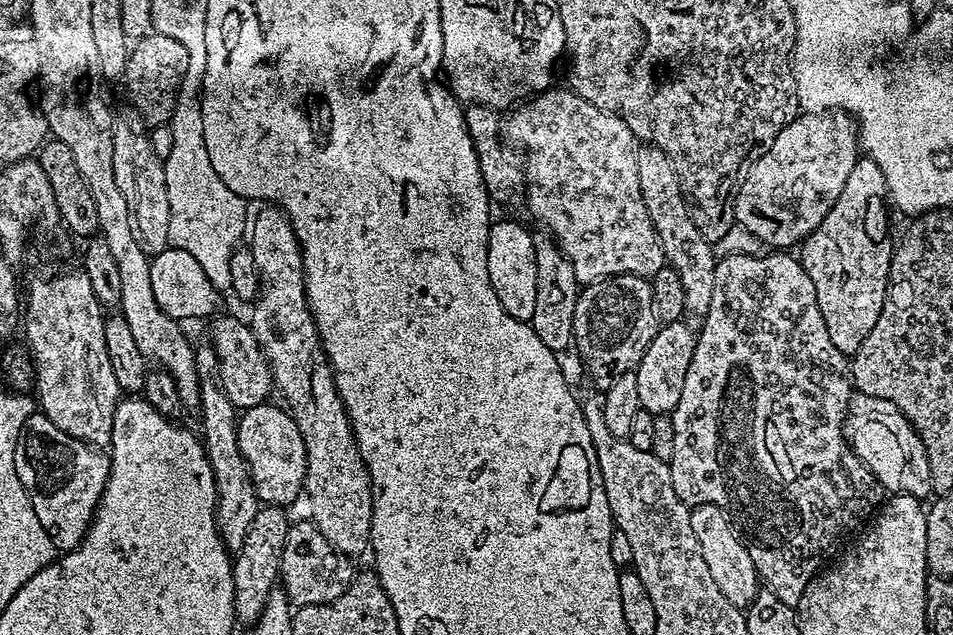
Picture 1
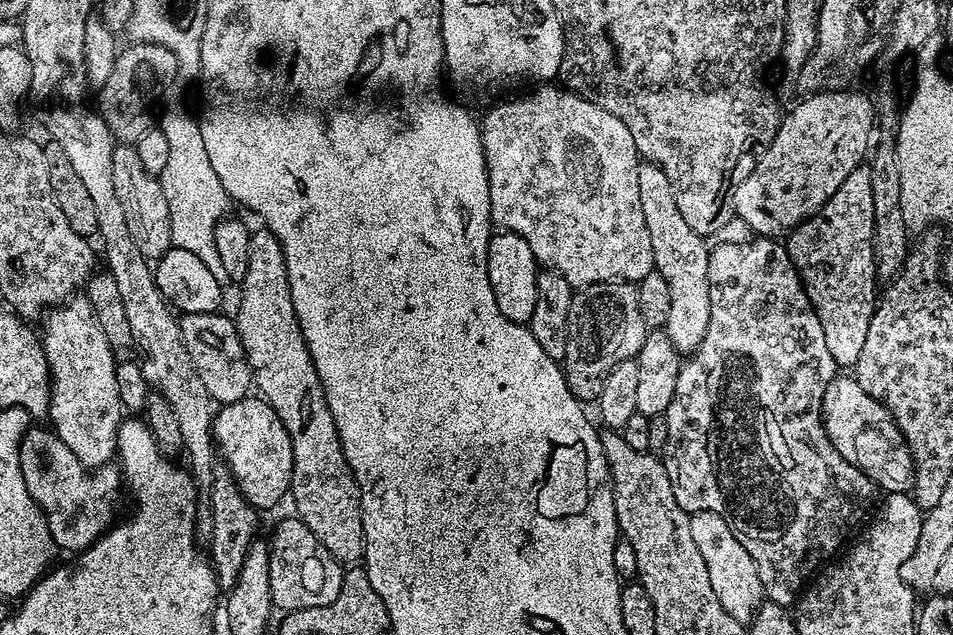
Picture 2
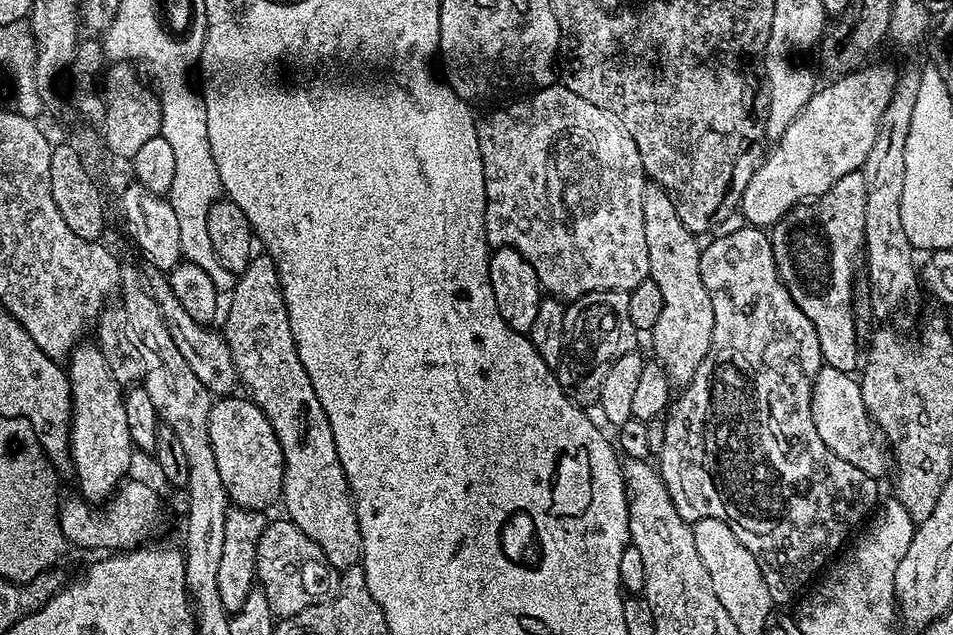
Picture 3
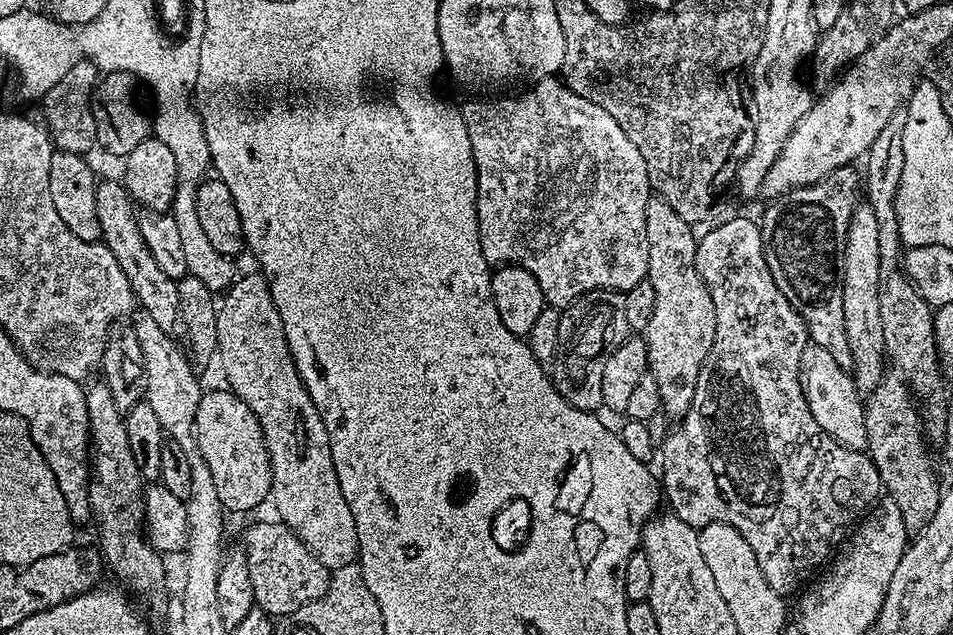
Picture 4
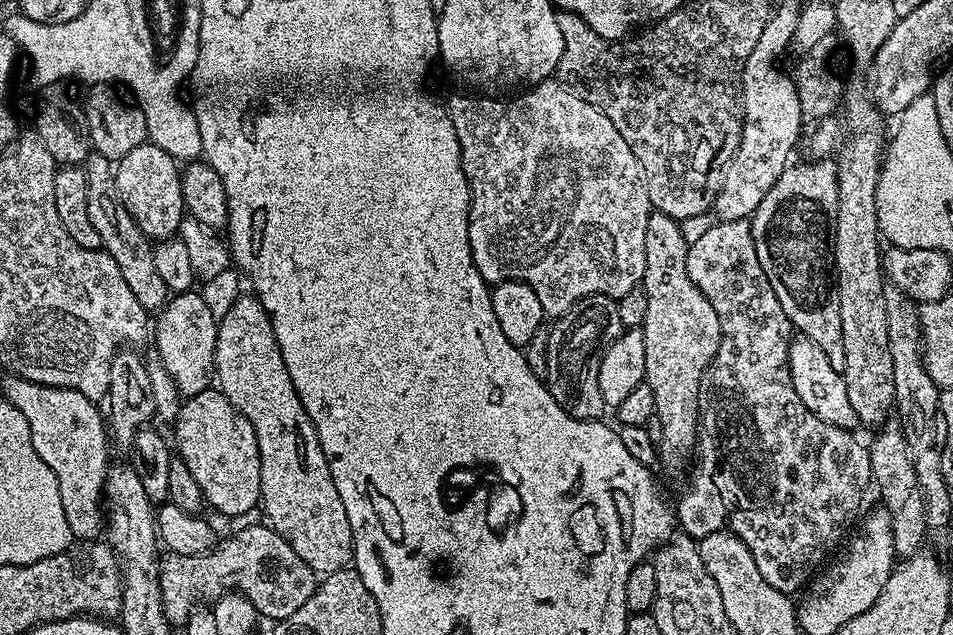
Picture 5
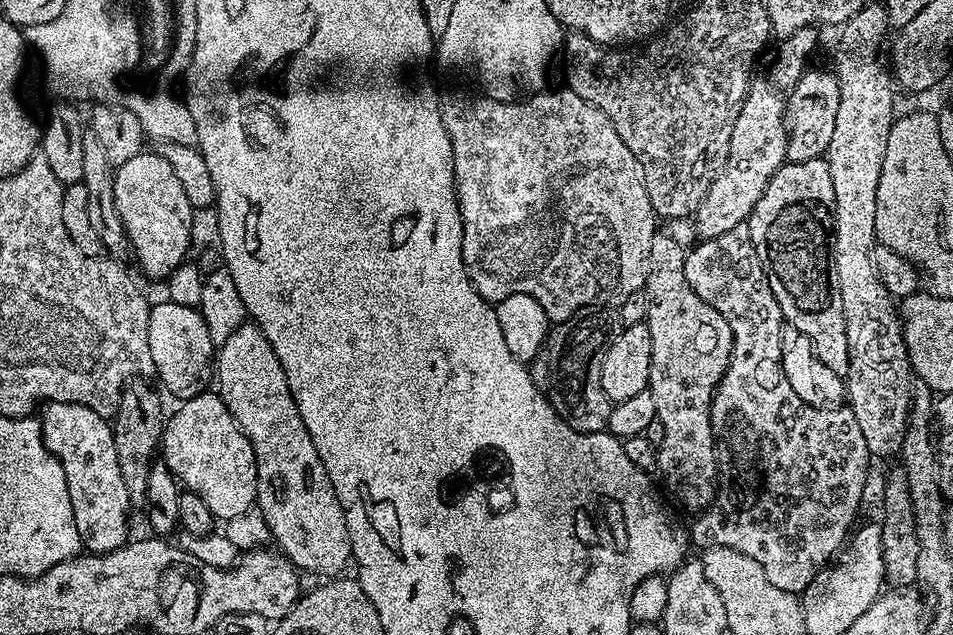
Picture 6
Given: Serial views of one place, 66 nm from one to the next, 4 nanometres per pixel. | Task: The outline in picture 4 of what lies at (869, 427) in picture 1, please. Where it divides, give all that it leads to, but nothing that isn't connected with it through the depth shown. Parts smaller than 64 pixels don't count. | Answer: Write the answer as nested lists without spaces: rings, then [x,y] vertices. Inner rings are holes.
[[[809,343],[804,349],[800,363],[800,385],[810,406],[810,414],[814,414],[814,422],[822,426],[827,436],[833,436],[839,444],[853,450],[867,449],[865,401],[861,393],[856,391],[856,381],[845,368],[838,366],[838,362],[834,362],[833,356],[827,350],[822,350],[817,344]]]

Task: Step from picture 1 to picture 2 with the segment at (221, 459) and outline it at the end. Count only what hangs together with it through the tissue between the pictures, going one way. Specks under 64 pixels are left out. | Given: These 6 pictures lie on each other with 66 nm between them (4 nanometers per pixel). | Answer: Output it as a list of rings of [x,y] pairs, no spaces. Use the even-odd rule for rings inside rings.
[[[218,462],[214,466],[212,485],[206,490],[212,498],[208,507],[212,511],[212,539],[210,541],[210,560],[216,569],[216,582],[221,589],[232,588],[238,582],[238,574],[242,570],[242,562],[246,562],[246,554],[253,540],[257,539],[256,527],[260,524],[261,513],[240,492],[236,479],[227,464]]]

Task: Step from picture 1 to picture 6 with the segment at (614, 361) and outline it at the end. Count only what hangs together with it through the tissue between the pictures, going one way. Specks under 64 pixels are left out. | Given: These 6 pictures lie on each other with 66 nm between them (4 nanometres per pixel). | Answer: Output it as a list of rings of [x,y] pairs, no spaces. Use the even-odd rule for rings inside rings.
[[[600,306],[580,308],[570,318],[559,321],[551,329],[546,341],[546,355],[550,370],[550,386],[546,390],[552,409],[569,426],[579,432],[602,432],[608,427],[613,402],[602,390],[602,362],[614,327],[612,316]]]

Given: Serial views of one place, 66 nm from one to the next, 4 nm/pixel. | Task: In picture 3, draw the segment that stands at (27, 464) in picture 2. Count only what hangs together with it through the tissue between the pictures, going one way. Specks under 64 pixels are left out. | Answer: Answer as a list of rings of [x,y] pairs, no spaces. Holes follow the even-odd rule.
[[[125,479],[121,483],[114,499],[107,506],[93,507],[83,498],[68,500],[65,504],[63,501],[60,508],[60,529],[71,547],[73,544],[76,548],[131,550],[149,539],[147,536],[155,530],[156,523],[160,520],[160,496],[150,485],[132,479]]]

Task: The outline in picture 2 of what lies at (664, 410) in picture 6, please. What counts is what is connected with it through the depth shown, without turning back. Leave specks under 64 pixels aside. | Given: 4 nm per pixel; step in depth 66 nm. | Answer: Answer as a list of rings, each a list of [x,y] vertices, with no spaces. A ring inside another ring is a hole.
[[[647,162],[641,163],[638,170],[638,194],[642,198],[642,215],[646,218],[646,230],[650,234],[650,246],[654,246],[654,262],[656,263],[655,271],[660,272],[666,280],[670,288],[670,316],[669,320],[664,324],[663,331],[667,332],[670,342],[675,346],[676,351],[681,354],[691,354],[698,350],[698,346],[702,342],[702,338],[706,338],[706,326],[710,326],[710,278],[708,277],[708,254],[710,251],[705,237],[699,236],[694,230],[690,230],[690,225],[686,223],[686,218],[682,218],[682,213],[678,210],[678,202],[674,198],[674,186],[670,186],[670,178],[666,178],[666,174],[656,164]]]

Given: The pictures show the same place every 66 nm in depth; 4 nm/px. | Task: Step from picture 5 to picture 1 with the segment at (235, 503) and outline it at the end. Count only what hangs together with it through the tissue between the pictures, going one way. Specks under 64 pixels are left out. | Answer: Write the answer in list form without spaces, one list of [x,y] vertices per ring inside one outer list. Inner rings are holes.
[[[272,403],[245,408],[239,413],[236,421],[238,450],[242,450],[242,458],[246,458],[261,505],[289,506],[296,499],[301,499],[304,491],[306,446],[291,414],[279,403]]]

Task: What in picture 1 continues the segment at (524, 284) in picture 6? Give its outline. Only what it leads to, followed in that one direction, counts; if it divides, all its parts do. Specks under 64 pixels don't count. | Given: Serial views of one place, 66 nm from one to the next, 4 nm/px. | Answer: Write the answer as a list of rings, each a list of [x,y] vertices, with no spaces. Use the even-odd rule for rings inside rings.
[[[545,90],[525,99],[507,113],[508,120],[506,116],[502,124],[503,139],[509,145],[521,144],[524,147],[522,168],[526,173],[529,210],[553,232],[549,233],[574,268],[581,285],[605,280],[608,276],[651,278],[657,270],[665,267],[666,261],[638,186],[638,141],[635,134],[620,116],[586,102],[575,92],[552,91]]]

